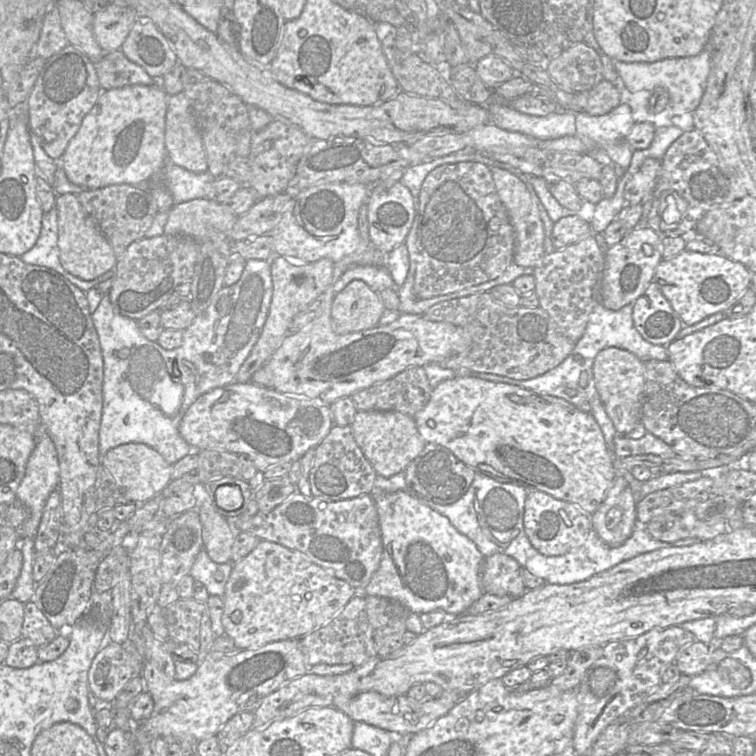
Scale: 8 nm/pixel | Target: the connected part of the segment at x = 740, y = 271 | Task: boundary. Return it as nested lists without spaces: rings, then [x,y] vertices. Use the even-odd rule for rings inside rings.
[[[684,250],[669,259],[663,259],[659,262],[655,269],[654,281],[659,284],[662,294],[669,301],[682,322],[690,326],[713,314],[723,313],[750,287],[750,272],[743,264],[733,261],[718,252],[703,254]]]

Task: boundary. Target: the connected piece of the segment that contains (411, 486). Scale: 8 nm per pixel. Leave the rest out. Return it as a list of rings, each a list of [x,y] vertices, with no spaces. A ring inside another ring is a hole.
[[[427,443],[423,451],[406,467],[404,472],[406,490],[441,505],[450,505],[462,498],[477,473],[476,470],[458,459],[448,448],[434,443]]]

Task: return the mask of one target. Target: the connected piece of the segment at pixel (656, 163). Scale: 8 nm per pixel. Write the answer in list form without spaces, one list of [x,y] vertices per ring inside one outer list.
[[[647,158],[639,170],[630,178],[624,189],[627,204],[639,204],[651,196],[654,191],[662,168],[662,161]]]

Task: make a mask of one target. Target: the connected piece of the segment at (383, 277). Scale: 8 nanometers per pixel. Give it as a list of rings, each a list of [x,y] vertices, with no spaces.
[[[353,266],[335,283],[335,293],[341,292],[353,280],[362,280],[377,293],[386,288],[396,287],[386,266]]]

